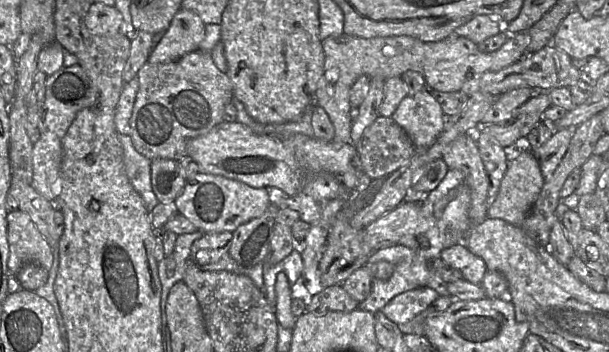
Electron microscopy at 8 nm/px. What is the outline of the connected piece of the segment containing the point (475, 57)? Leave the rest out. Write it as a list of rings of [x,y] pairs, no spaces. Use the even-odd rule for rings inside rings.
[[[526,31],[510,34],[506,42],[497,51],[485,53],[479,50],[477,44],[460,36],[445,38],[436,42],[424,42],[410,36],[361,38],[342,34],[338,37],[328,37],[322,41],[325,53],[324,74],[317,86],[315,103],[323,107],[334,125],[335,138],[333,141],[351,143],[354,112],[350,103],[350,89],[360,76],[365,75],[370,79],[381,78],[387,80],[391,77],[401,77],[406,71],[413,70],[423,76],[426,87],[431,91],[460,91],[465,84],[478,80],[484,73],[499,71],[520,61],[526,55],[529,42],[530,36]]]

